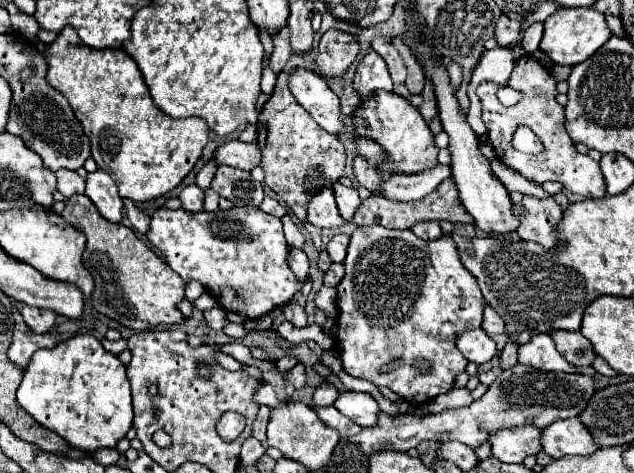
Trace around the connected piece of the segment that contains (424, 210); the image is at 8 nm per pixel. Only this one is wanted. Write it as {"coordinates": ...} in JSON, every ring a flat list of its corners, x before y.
{"coordinates":[[446,178,446,182,442,182,442,186,438,186,438,190,430,192,426,198,422,200,412,200,412,202,398,202,398,200,390,200,384,198,382,194,370,194,360,208,354,214,354,224,356,226,372,226,372,224,380,224,386,228,412,228,414,224,422,222,422,220,448,220,448,222,472,222,470,214,466,212,466,208,462,206,460,198,458,198,458,190,454,186,452,178]]}

